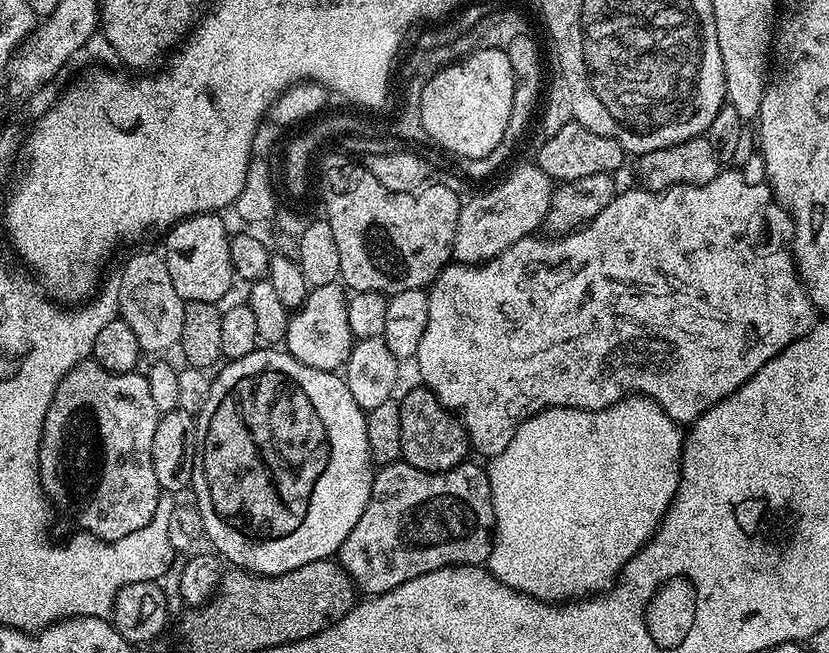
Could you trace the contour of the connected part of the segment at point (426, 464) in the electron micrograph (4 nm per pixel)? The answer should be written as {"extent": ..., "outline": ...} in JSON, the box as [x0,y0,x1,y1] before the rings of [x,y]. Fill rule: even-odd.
{"extent":[399,386,470,472],"outline":[[[423,386],[412,388],[405,394],[404,400],[399,401],[400,417],[402,418],[402,442],[400,446],[400,455],[403,463],[414,466],[423,472],[449,472],[451,468],[456,468],[465,463],[469,455],[470,445],[468,443],[468,434],[464,431],[464,425],[453,413],[441,406],[436,400],[434,393],[429,392]]]}

